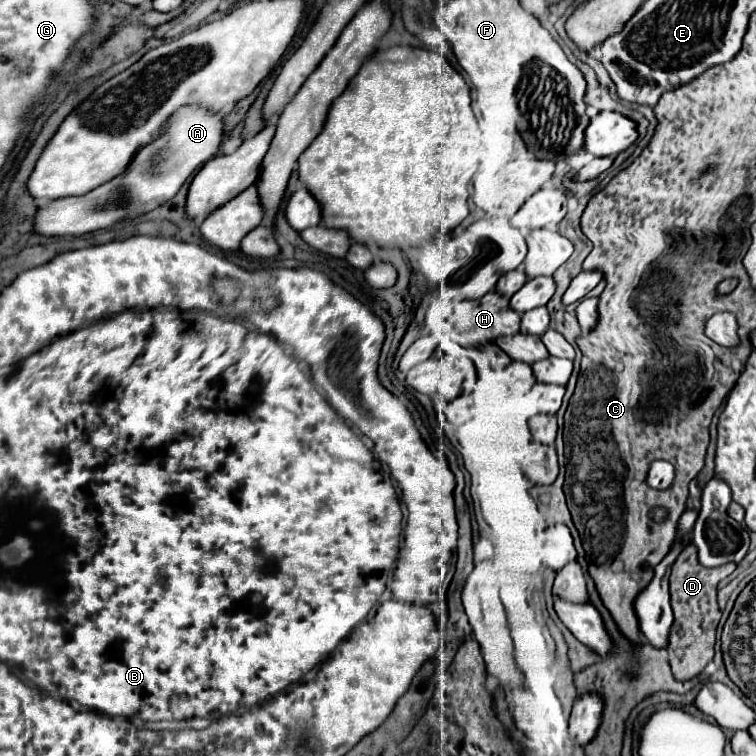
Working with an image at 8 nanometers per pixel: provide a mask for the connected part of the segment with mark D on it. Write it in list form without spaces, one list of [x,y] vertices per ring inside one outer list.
[[[685,545],[679,553],[677,561],[673,563],[671,577],[669,577],[669,593],[671,593],[671,607],[675,613],[675,621],[669,635],[669,663],[677,681],[689,681],[697,677],[709,661],[713,661],[713,647],[715,647],[715,629],[721,619],[721,611],[717,607],[717,585],[723,577],[733,573],[735,565],[723,565],[719,569],[707,569],[697,561],[695,545]]]

